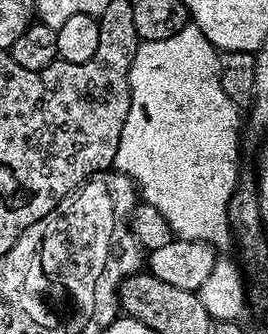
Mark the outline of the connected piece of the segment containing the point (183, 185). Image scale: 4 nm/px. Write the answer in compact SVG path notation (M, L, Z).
M187 23L180 32L163 41L142 41L139 44L130 68L128 119L124 119L124 131L120 131L120 143L116 147L113 168L117 172L126 174L134 182L135 186L140 190L141 200L145 204L156 207L156 211L160 211L160 215L164 215L164 219L168 219L168 227L175 238L183 241L204 241L222 250L230 245L230 233L232 237L230 200L234 190L238 188L240 180L240 174L238 174L240 109L239 106L232 103L232 99L228 99L228 95L224 95L224 87L220 87L220 75L218 74L219 56L219 50L215 49L212 43L208 43L208 39L204 39L204 35L193 23Z

